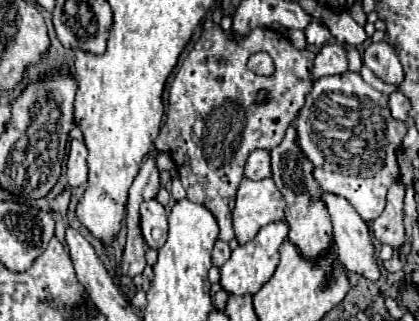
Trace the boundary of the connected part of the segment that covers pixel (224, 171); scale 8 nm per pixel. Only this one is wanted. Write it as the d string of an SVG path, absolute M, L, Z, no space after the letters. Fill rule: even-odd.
M205 21L203 25L203 35L199 41L193 45L189 51L187 59L183 61L181 69L177 71L171 91L169 91L169 113L165 119L165 125L161 127L159 137L155 139L155 147L159 151L165 151L173 157L179 179L187 191L187 199L193 203L199 203L207 207L215 221L219 223L219 239L221 241L231 241L235 237L233 225L231 225L231 213L235 207L235 193L237 187L243 179L243 167L253 149L273 149L281 143L285 137L287 127L295 121L297 111L301 109L301 103L305 103L305 95L309 93L309 87L313 85L313 51L309 49L297 49L285 35L273 31L273 29L255 29L251 31L245 41L235 43L229 33L225 33L219 25L213 25L211 21ZM265 51L271 55L275 71L271 77L265 75L255 75L251 73L245 65L247 59L257 53ZM261 87L269 87L273 95L265 103L253 103L253 91L259 91Z

